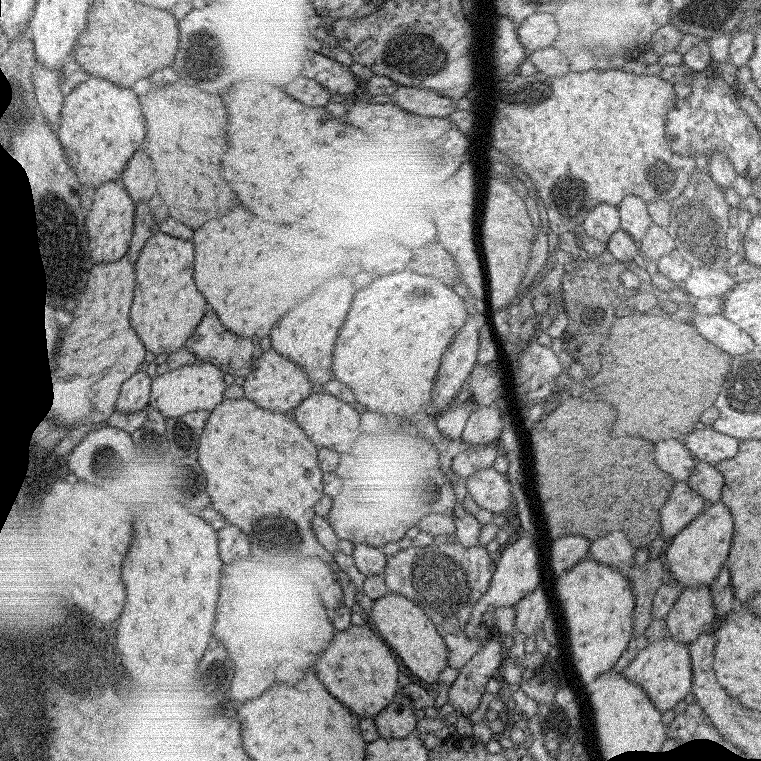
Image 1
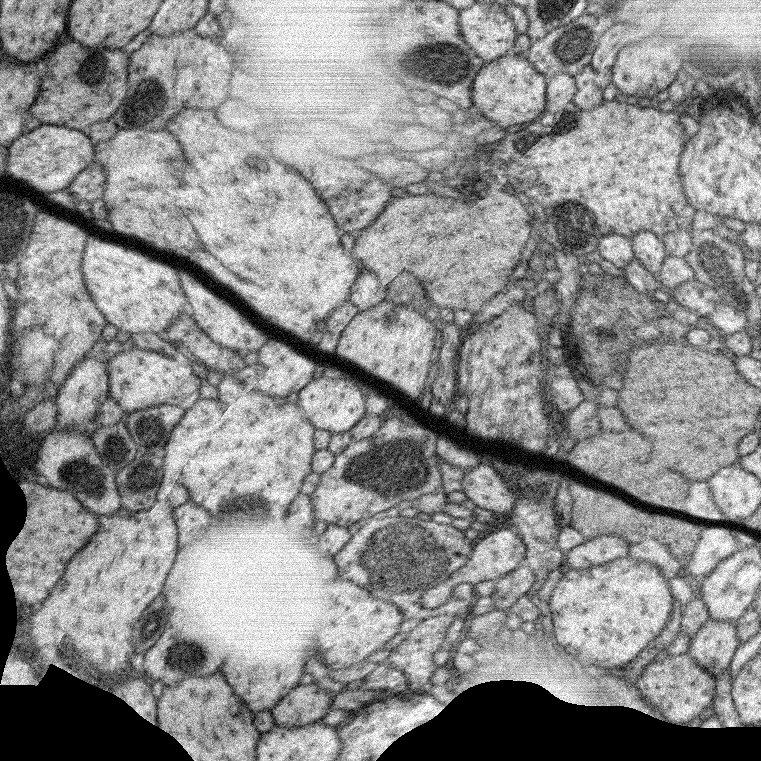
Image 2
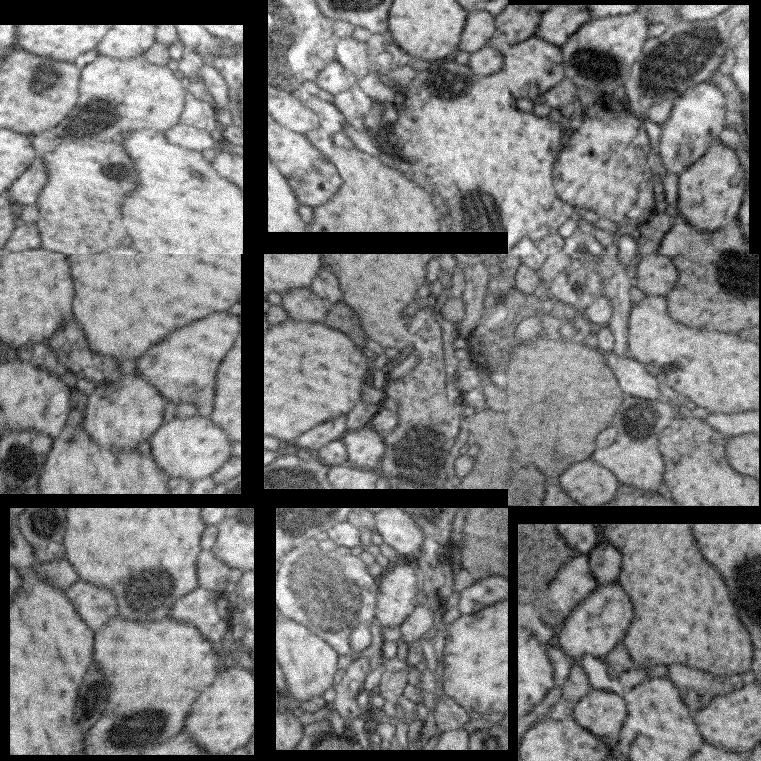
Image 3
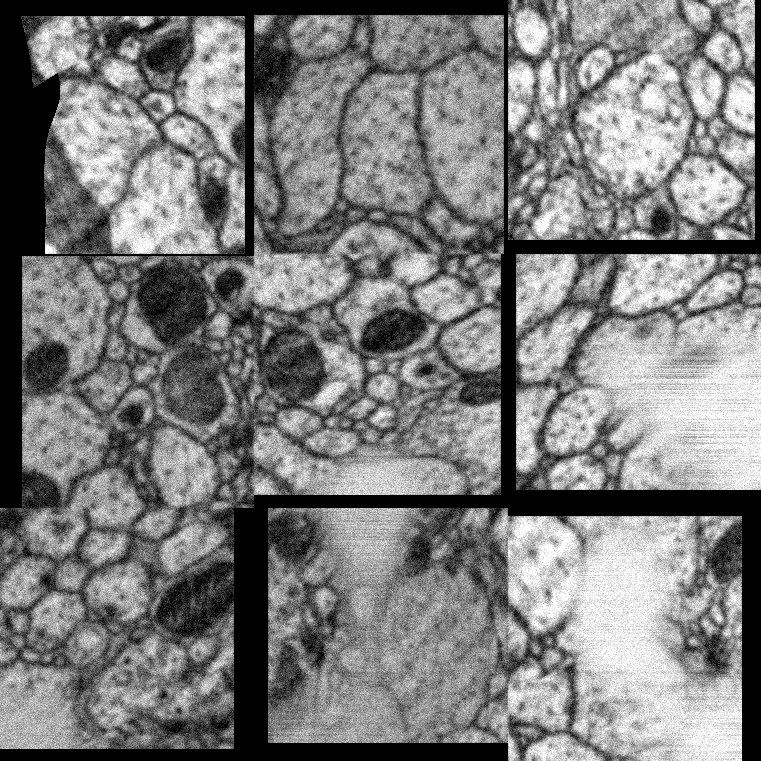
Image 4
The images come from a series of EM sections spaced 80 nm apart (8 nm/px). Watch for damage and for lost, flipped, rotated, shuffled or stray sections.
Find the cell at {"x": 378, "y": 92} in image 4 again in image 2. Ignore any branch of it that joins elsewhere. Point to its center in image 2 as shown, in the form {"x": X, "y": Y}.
{"x": 134, "y": 283}

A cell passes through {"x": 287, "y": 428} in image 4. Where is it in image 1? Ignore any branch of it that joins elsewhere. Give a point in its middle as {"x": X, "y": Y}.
{"x": 421, "y": 101}

